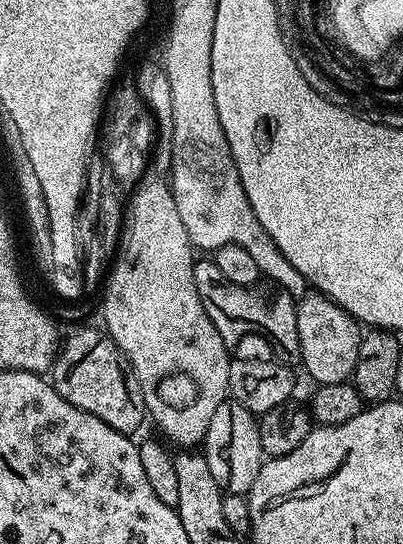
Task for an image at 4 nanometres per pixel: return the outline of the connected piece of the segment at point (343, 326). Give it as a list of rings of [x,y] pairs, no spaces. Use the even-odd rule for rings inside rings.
[[[311,290],[298,301],[297,334],[301,338],[301,368],[315,379],[316,385],[342,384],[355,375],[357,350],[361,325],[346,309],[336,304],[331,297],[318,290]]]

